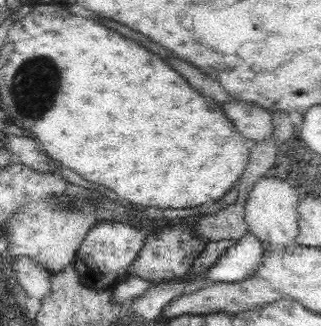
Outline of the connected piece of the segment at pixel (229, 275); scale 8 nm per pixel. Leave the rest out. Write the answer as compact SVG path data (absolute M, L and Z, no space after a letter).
M248 231L236 244L228 246L224 254L206 272L208 281L237 283L248 280L261 263L264 249L262 242Z

